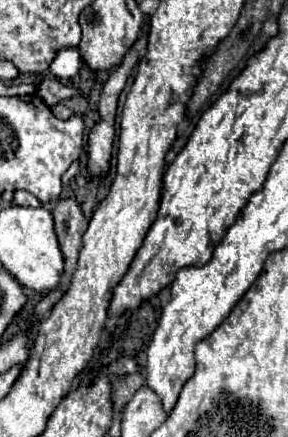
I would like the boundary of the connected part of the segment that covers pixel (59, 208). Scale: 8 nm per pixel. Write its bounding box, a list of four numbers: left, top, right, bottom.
[34,199,88,321]

